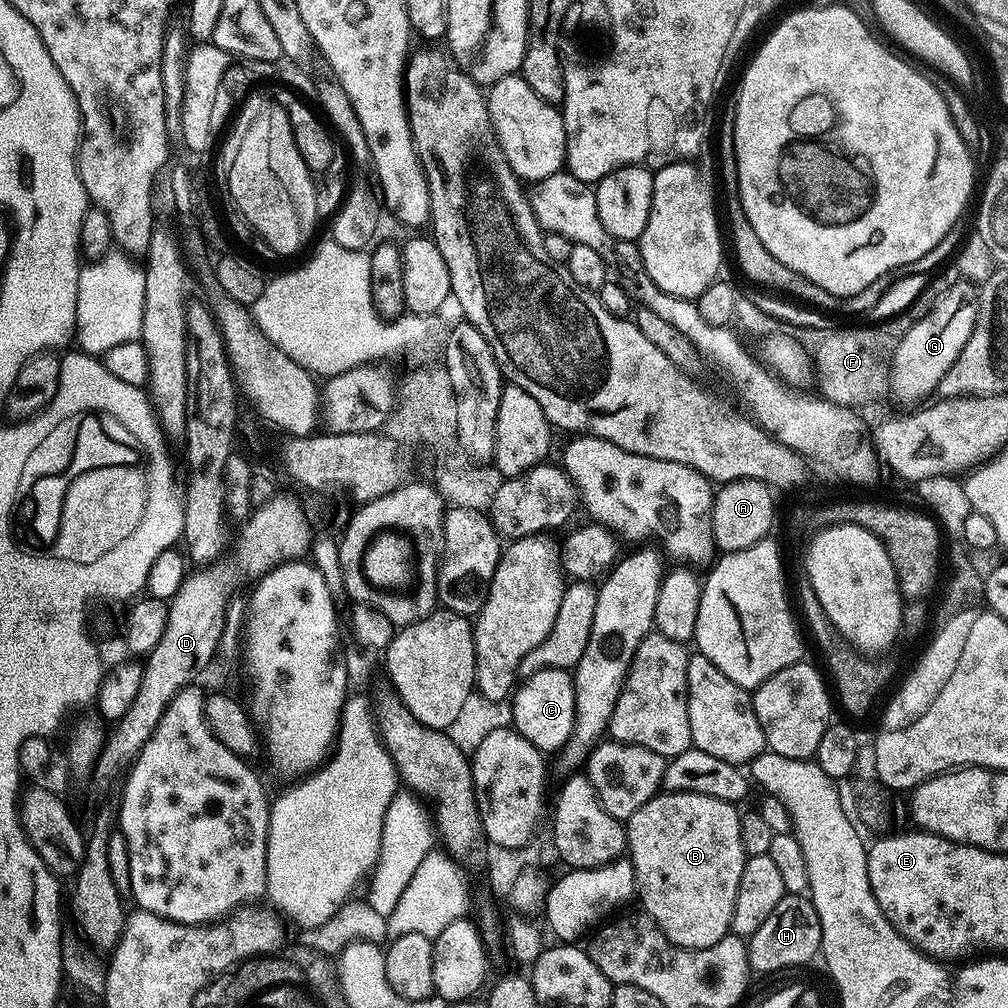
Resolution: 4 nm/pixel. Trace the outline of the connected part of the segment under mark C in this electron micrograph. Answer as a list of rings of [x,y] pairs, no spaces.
[[[547,668],[527,677],[523,683],[515,689],[510,700],[511,723],[522,734],[522,738],[526,738],[526,742],[533,744],[539,752],[559,753],[570,738],[576,722],[576,685],[573,673],[562,668]]]

